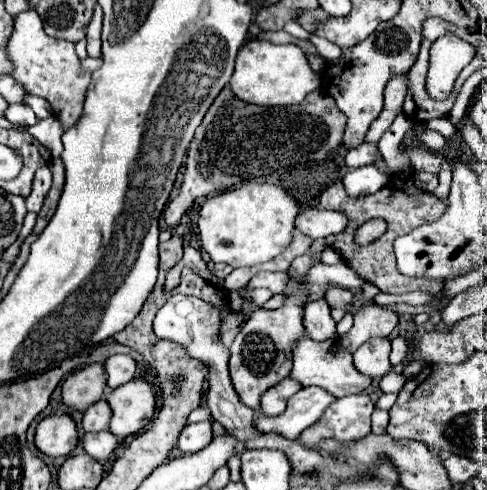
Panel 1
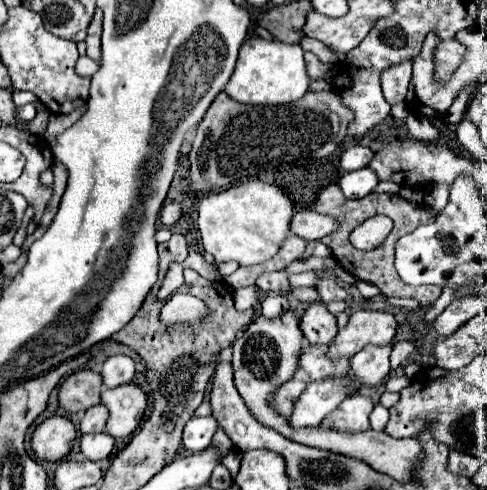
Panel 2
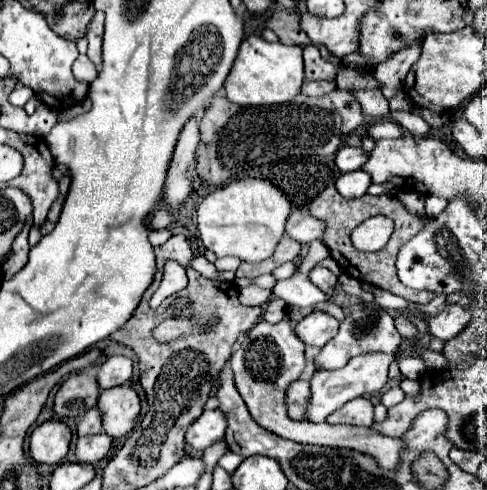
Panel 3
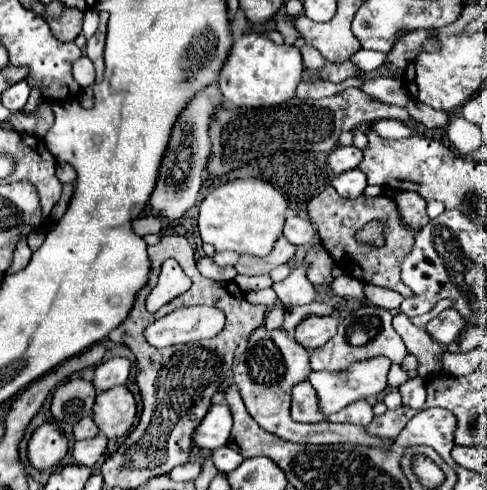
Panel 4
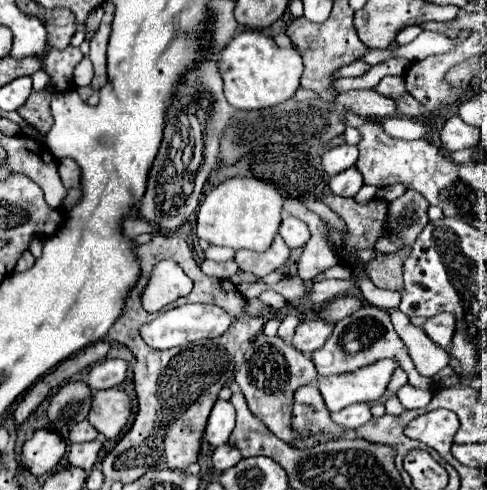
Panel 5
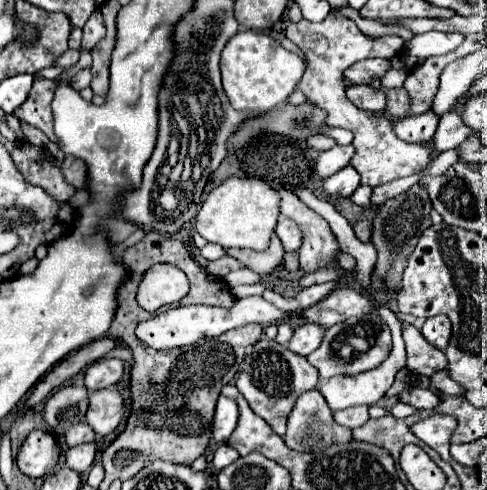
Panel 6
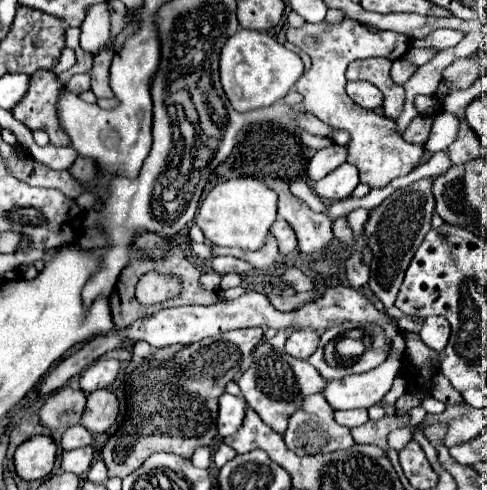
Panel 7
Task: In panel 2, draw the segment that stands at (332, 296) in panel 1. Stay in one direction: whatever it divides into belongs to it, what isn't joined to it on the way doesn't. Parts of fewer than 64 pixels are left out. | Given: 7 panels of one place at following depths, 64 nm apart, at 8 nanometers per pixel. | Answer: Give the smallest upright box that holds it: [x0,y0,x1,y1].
[318,274,348,302]

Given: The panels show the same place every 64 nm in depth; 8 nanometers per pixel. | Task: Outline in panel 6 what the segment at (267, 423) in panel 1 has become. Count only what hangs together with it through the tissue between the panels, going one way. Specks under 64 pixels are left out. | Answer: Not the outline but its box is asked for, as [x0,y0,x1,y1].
[318,306,406,412]

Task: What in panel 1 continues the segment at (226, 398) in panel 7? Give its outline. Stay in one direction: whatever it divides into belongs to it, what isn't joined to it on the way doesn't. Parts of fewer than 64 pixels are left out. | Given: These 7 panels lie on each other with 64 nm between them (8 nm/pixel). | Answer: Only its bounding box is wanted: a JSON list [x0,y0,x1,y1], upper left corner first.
[176,420,212,454]

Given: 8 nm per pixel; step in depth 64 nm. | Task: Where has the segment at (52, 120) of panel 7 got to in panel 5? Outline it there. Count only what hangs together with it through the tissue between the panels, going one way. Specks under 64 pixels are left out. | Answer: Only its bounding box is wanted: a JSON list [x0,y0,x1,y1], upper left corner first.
[18,90,52,134]

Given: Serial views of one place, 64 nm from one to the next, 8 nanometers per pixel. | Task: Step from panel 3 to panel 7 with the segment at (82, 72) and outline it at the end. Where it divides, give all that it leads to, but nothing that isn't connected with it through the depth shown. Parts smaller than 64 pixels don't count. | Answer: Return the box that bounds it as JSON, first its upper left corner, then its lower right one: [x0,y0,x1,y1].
[66,74,90,94]

